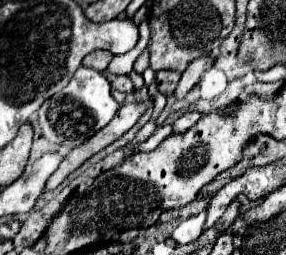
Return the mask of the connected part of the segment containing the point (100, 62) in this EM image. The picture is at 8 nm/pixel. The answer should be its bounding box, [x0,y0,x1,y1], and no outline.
[82,49,112,71]

